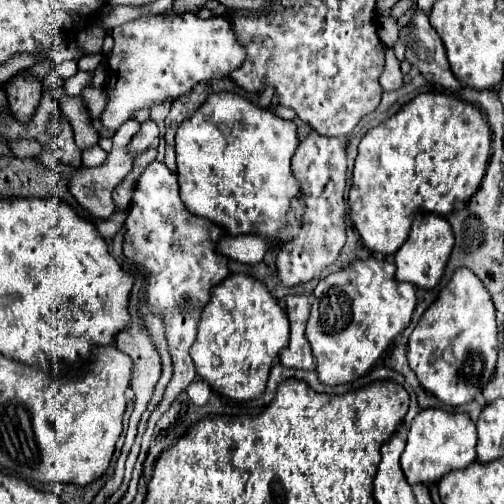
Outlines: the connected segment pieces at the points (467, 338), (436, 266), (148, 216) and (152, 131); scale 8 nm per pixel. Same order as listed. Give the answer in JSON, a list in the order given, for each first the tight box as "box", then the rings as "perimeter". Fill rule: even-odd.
[{"box":[408,268,498,406],"perimeter":[[[458,268],[414,328],[408,342],[408,364],[416,372],[422,388],[444,404],[460,406],[474,400],[488,384],[496,368],[496,356],[498,328],[492,296],[472,270]]]},{"box":[394,212,454,290],"perimeter":[[[432,212],[416,214],[412,228],[410,228],[410,234],[408,234],[408,240],[394,254],[396,278],[400,282],[410,282],[416,288],[432,290],[442,278],[442,272],[444,272],[444,266],[446,266],[448,256],[452,252],[452,246],[454,246],[452,228],[444,216],[436,216]]]},{"box":[124,160,228,316],"perimeter":[[[154,160],[146,166],[138,178],[132,208],[126,218],[124,256],[134,264],[150,268],[148,302],[156,314],[166,316],[184,296],[196,296],[196,300],[208,300],[214,286],[218,286],[228,272],[228,258],[214,250],[214,244],[226,232],[208,218],[190,214],[180,200],[176,174],[162,162]]]},{"box":[132,117,159,158],"perimeter":[[[151,117],[141,124],[138,136],[132,140],[132,154],[134,158],[144,152],[146,148],[157,148],[159,145],[159,129]]]}]

